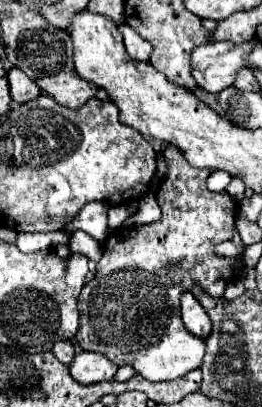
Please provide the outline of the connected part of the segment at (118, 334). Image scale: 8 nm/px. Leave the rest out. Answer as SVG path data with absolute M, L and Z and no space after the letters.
M169 145L165 147L165 161L169 173L165 175L161 189L157 193L157 203L163 211L161 219L131 229L115 229L103 243L103 257L97 263L95 279L85 285L79 295L79 331L77 343L83 351L97 351L115 365L131 365L141 377L149 381L173 381L189 373L191 369L201 367L205 355L205 341L193 337L179 313L179 299L183 291L191 291L193 285L203 287L213 297L223 297L227 283L237 279L239 269L233 267L233 257L219 257L215 253L215 245L233 239L235 231L235 211L237 203L229 197L229 193L211 193L205 185L209 177L209 169L195 169L191 167L183 153Z

